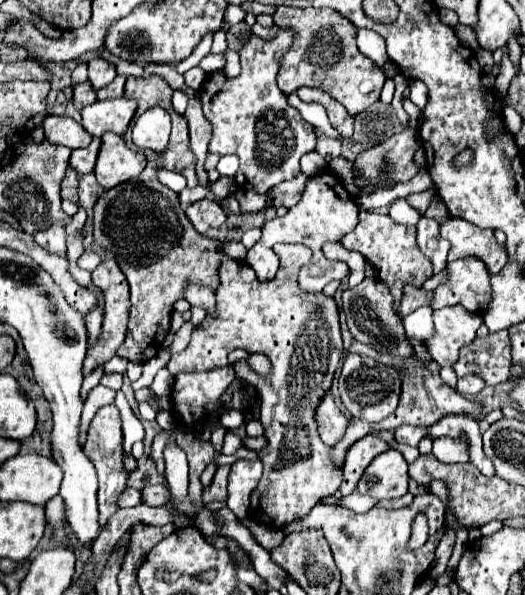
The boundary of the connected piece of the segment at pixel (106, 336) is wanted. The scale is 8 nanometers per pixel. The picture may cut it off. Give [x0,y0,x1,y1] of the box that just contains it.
[83,257,129,375]

